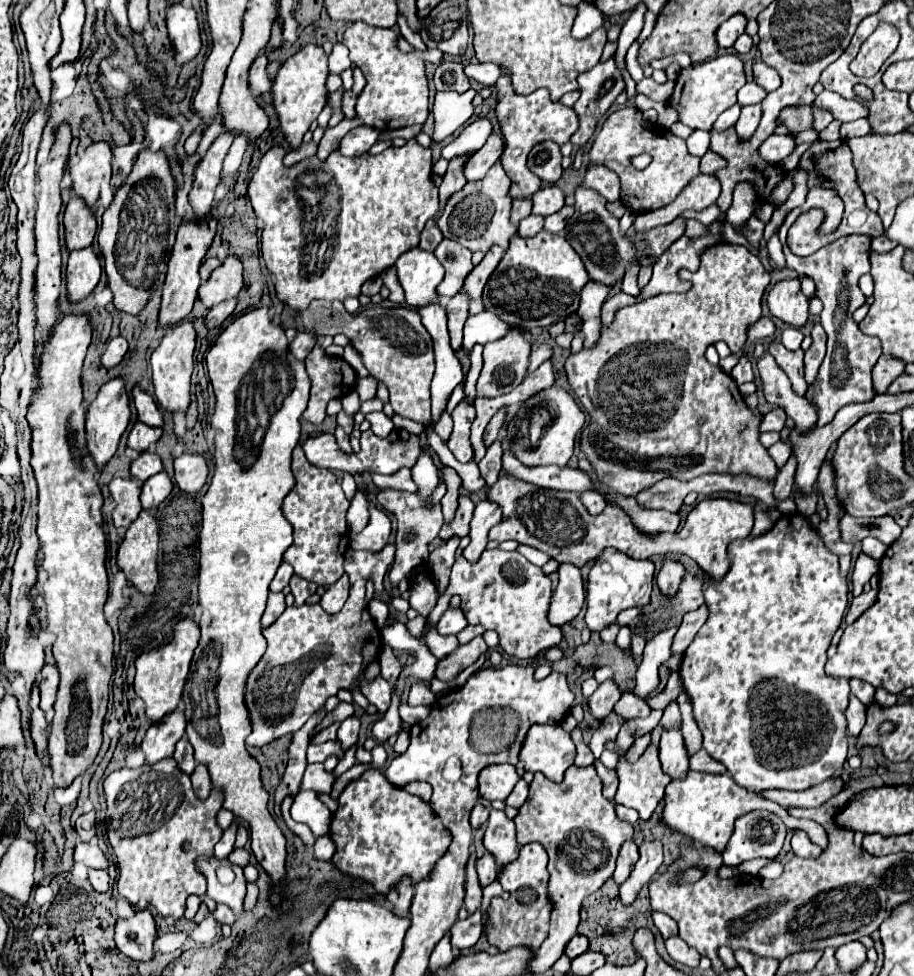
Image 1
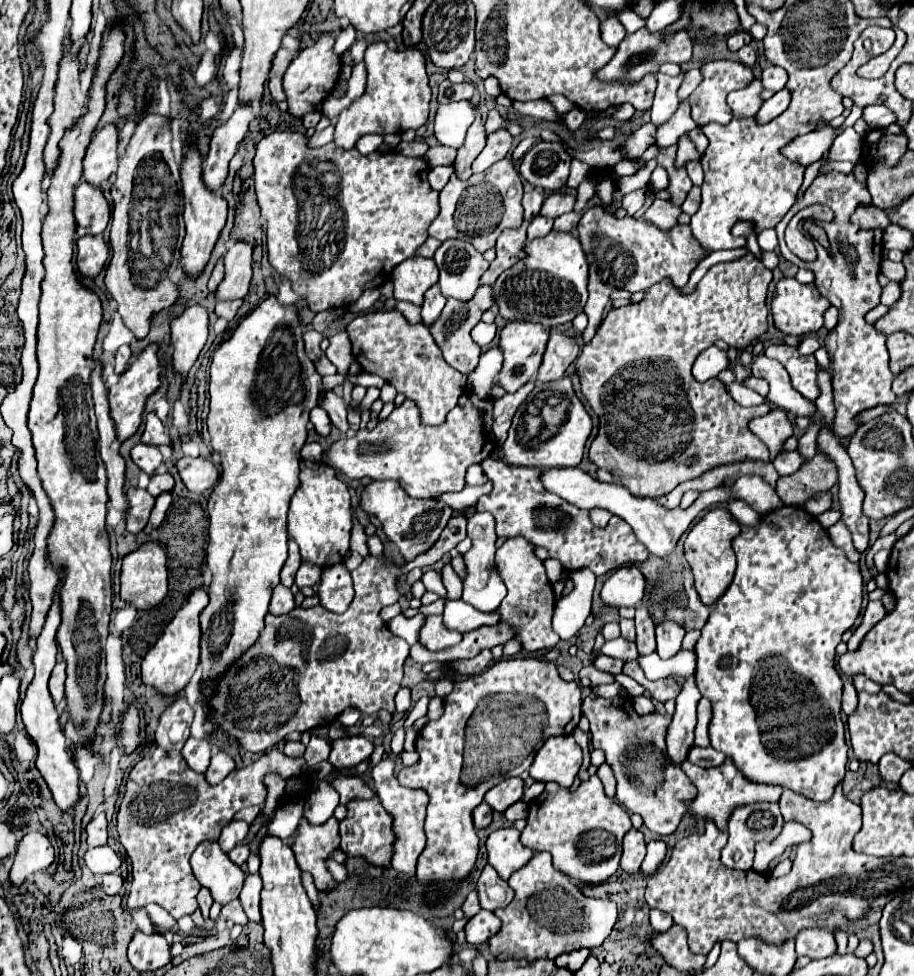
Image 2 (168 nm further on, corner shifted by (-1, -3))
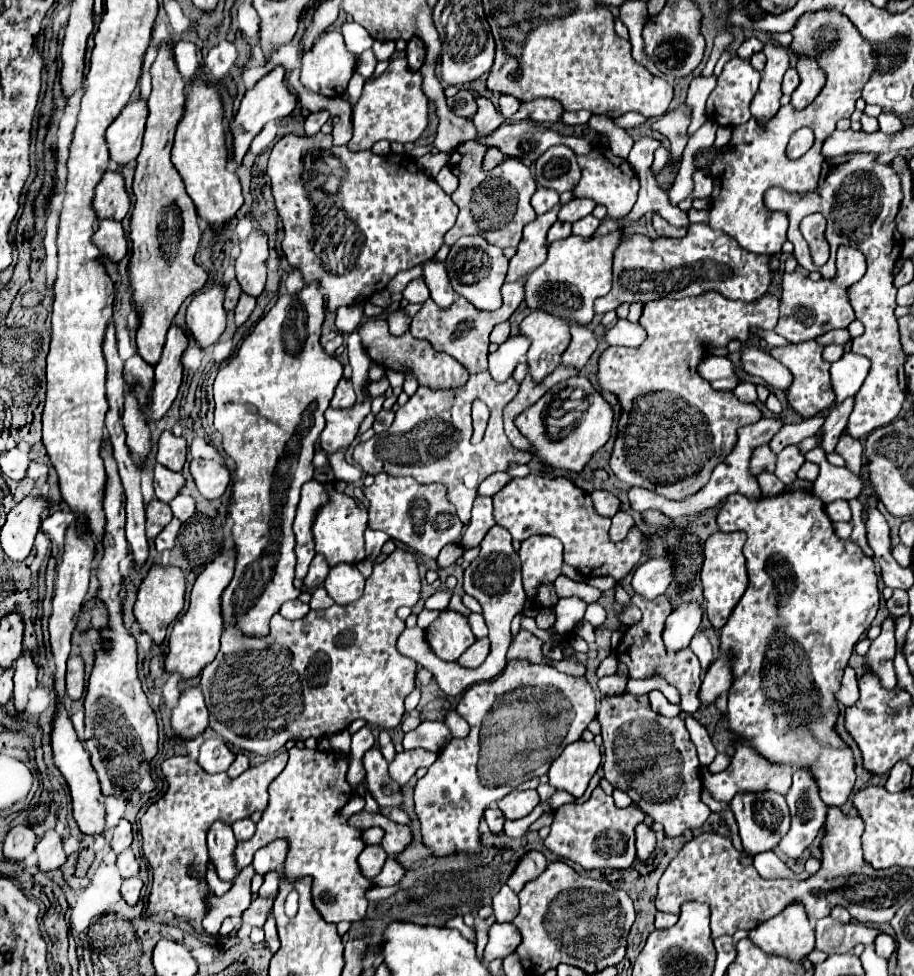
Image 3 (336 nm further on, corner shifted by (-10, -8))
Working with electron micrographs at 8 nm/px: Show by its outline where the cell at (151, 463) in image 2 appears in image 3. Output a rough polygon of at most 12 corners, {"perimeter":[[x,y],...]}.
{"perimeter":[[155,464],[155,496],[171,502],[185,478]]}

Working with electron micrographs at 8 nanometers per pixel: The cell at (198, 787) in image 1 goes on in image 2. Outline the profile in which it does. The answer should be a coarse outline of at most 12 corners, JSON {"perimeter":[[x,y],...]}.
{"perimeter":[[214,751],[206,781],[218,785],[230,771],[234,759],[226,751]]}

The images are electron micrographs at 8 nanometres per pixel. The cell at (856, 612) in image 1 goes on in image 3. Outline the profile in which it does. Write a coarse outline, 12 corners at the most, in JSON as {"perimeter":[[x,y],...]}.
{"perimeter":[[885,618],[881,634],[865,654],[865,668],[883,688],[897,686],[895,622]]}

